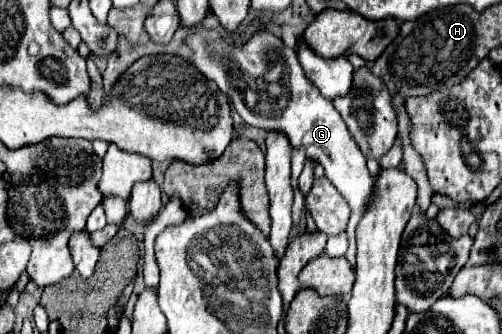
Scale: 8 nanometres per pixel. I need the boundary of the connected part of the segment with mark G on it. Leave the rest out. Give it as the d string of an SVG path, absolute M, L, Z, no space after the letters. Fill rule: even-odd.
M196 27L194 33L184 37L184 43L192 49L190 61L196 65L196 69L200 69L204 77L214 81L220 91L228 95L234 109L248 125L266 131L284 131L294 149L302 147L310 159L316 159L326 169L326 177L334 183L352 209L352 217L346 228L349 247L345 257L355 271L357 246L354 231L368 205L368 195L372 193L374 181L368 173L366 157L360 153L356 141L352 141L344 119L334 109L332 101L322 97L320 91L306 79L296 51L280 37L264 29L256 31L242 47L226 43L220 33L204 27Z

